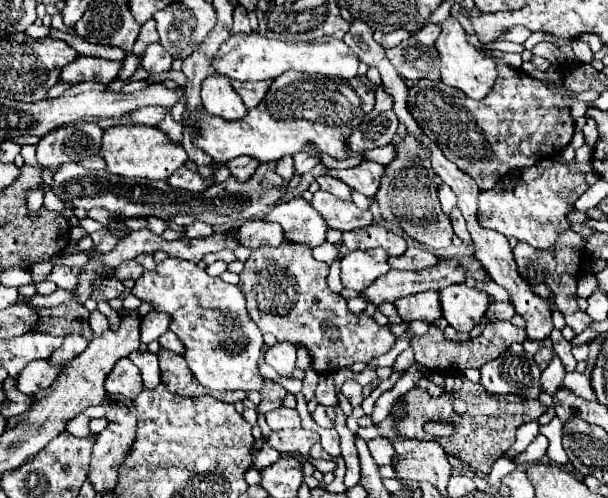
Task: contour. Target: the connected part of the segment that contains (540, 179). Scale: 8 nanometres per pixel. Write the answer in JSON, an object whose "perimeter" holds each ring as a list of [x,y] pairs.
{"perimeter":[[[555,163],[551,169],[529,167],[523,171],[523,181],[513,191],[501,191],[493,187],[479,195],[477,221],[481,227],[495,229],[505,237],[515,237],[537,249],[553,249],[559,233],[571,227],[567,215],[571,205],[589,189],[583,171],[571,171],[563,163]]]}

